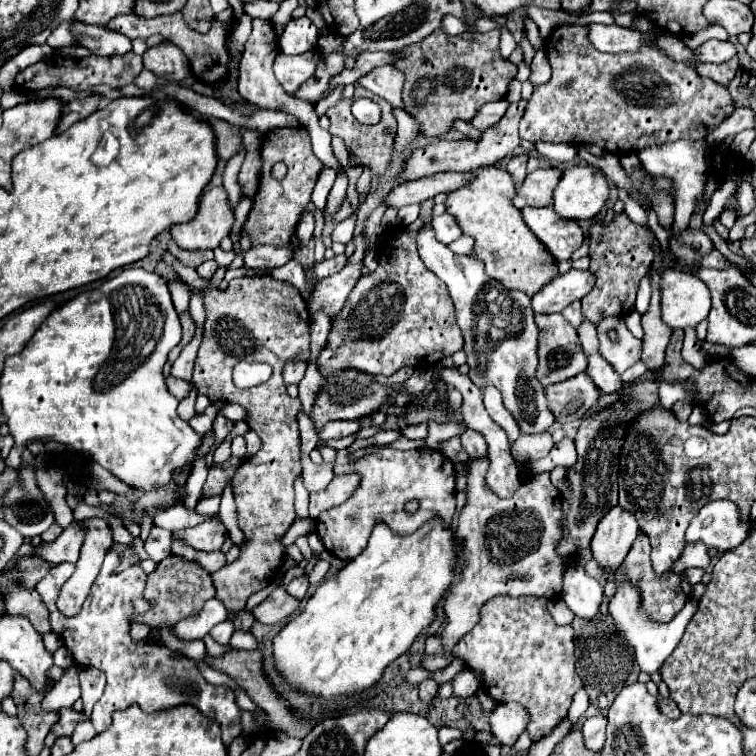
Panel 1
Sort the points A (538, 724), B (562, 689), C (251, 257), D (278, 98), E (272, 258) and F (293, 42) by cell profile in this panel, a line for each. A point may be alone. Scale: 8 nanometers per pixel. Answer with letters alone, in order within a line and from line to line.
A B
C E
D
F

